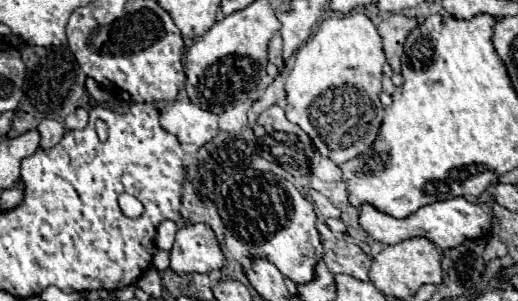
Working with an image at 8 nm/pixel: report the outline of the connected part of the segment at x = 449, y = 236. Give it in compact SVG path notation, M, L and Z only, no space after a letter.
M460 196L460 198L428 204L402 220L396 220L384 212L378 212L370 204L364 204L360 208L360 226L368 232L368 236L372 236L382 244L398 244L410 238L426 238L432 240L440 250L450 250L464 244L464 240L476 240L480 236L488 236L494 228L494 220L486 210L480 208L478 202L470 202Z

